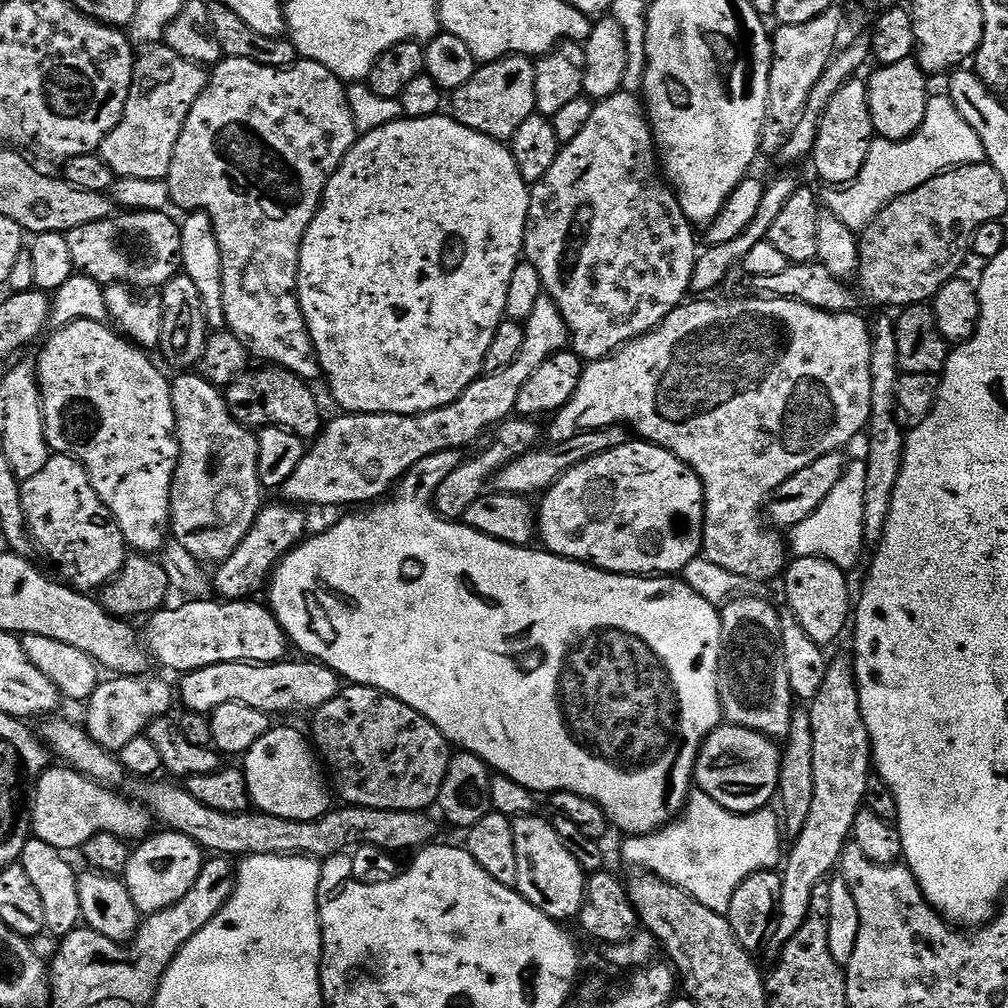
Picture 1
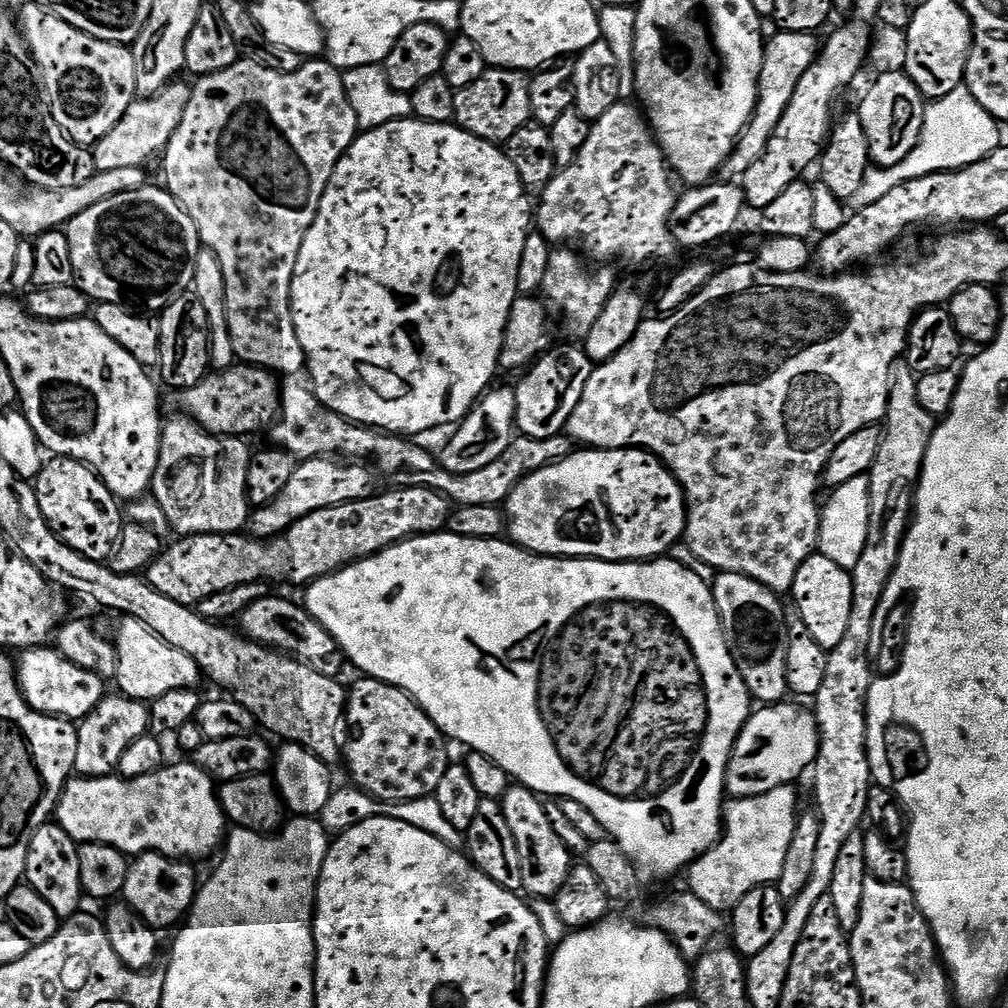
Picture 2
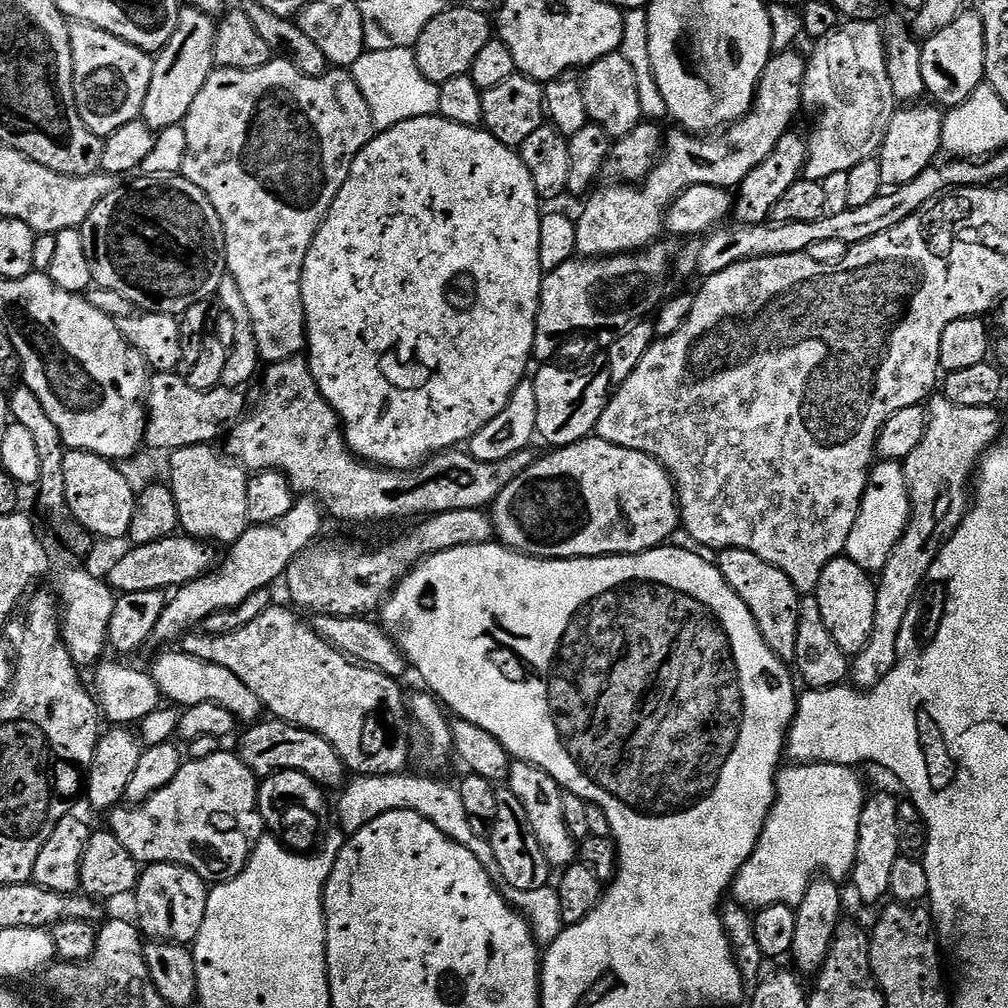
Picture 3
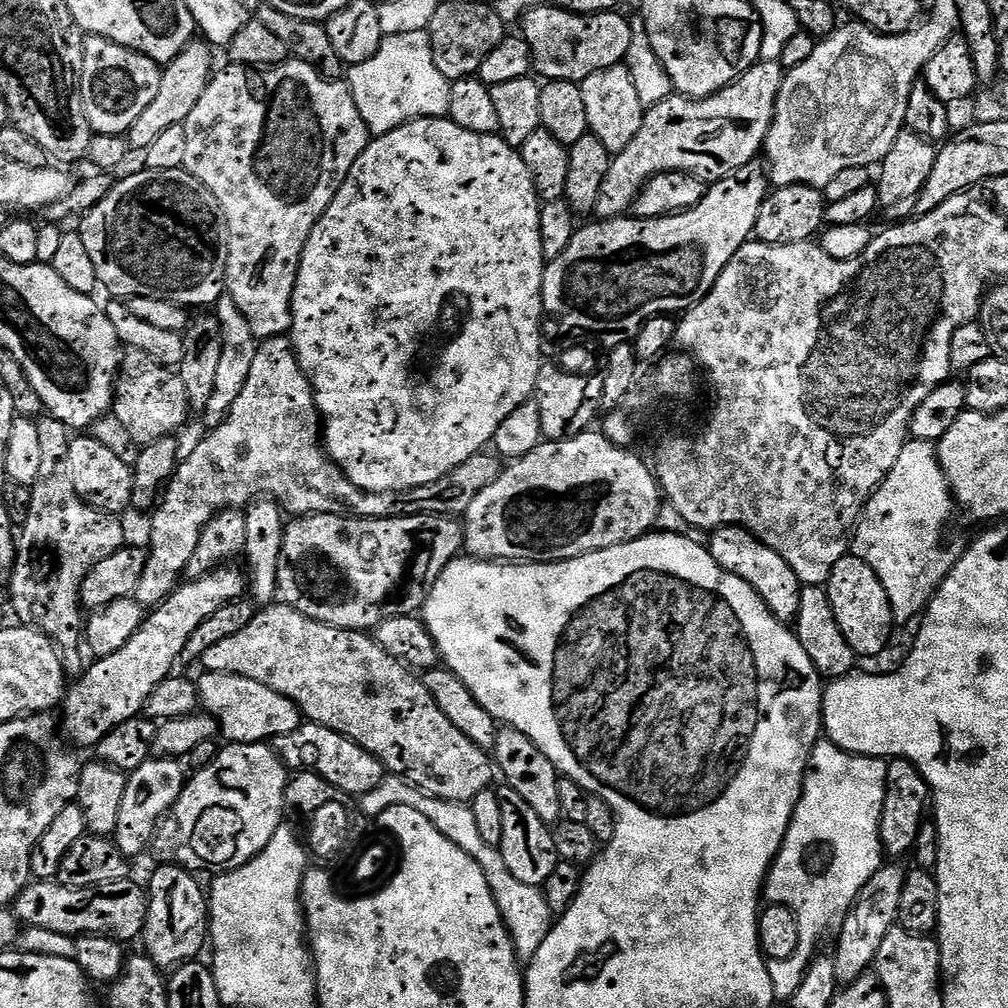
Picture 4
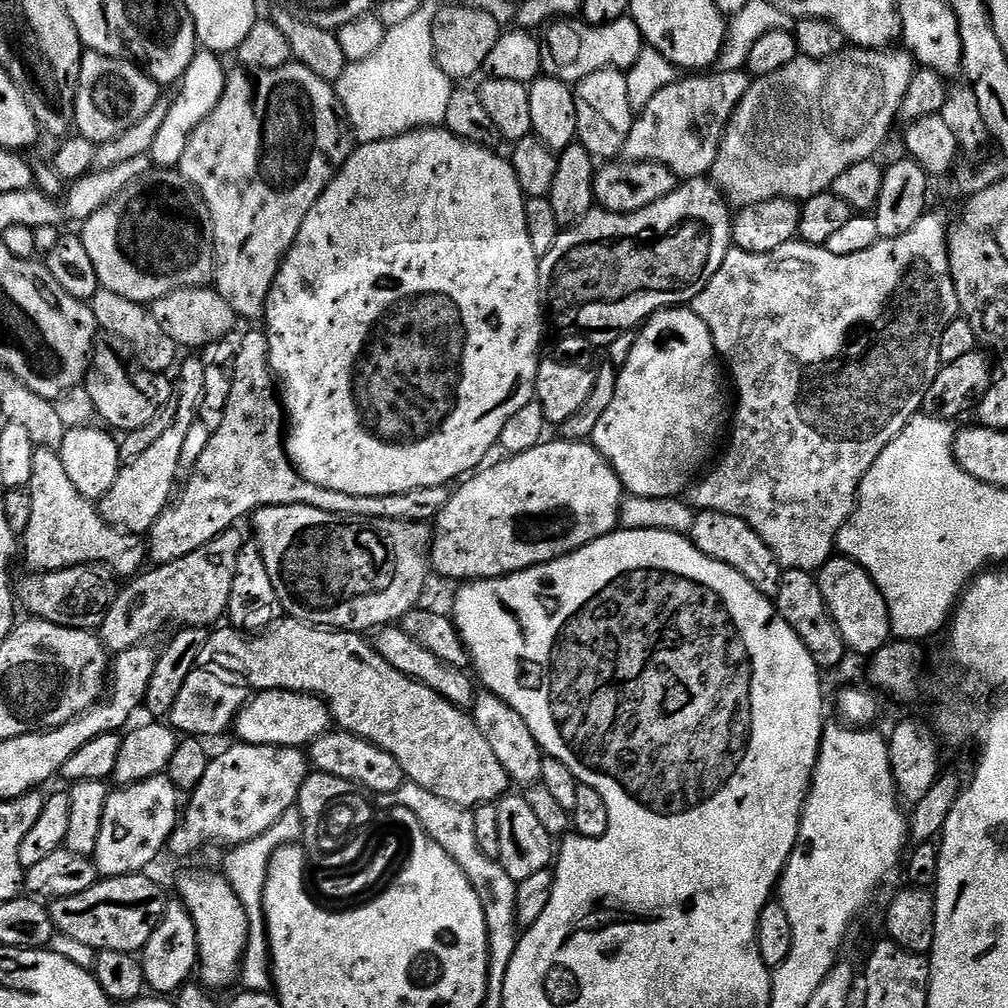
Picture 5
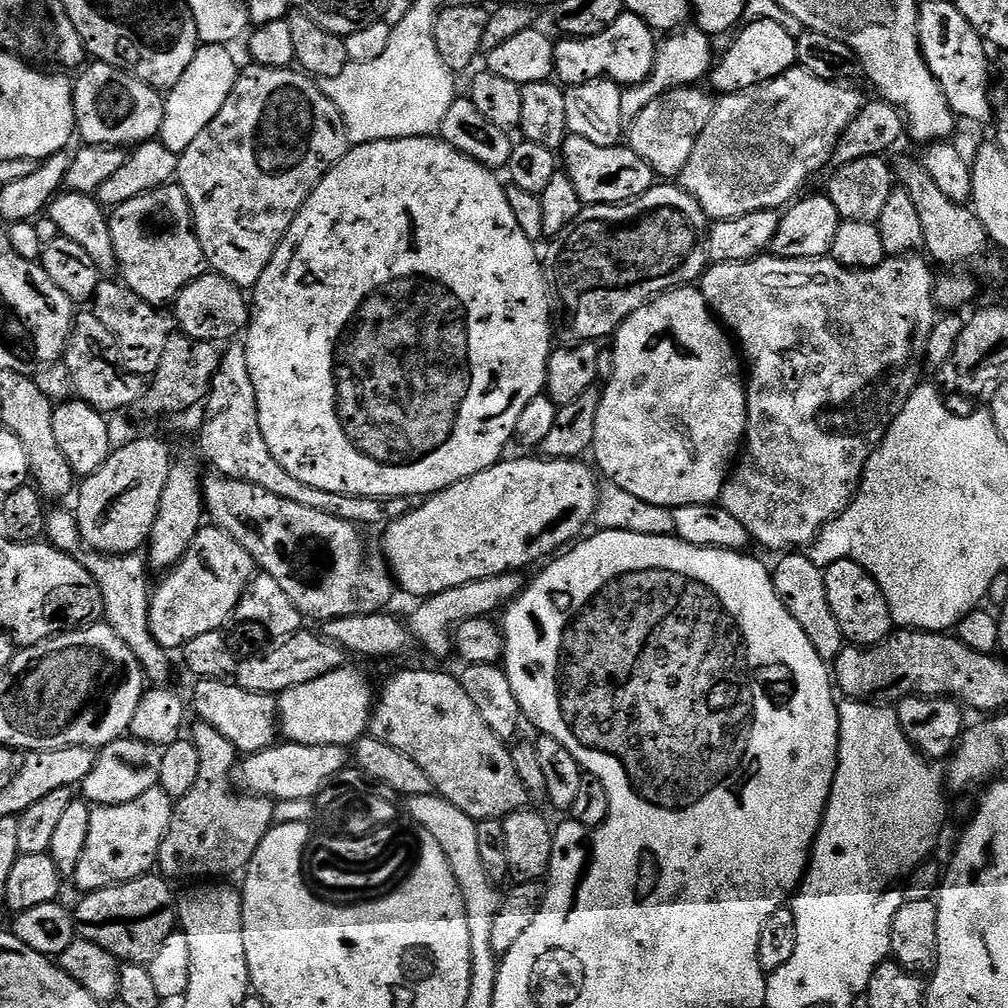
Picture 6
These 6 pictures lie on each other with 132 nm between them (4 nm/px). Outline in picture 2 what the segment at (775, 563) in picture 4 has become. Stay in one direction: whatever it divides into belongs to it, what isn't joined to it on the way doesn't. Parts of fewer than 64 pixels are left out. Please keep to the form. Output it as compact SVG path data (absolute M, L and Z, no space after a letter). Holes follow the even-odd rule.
M722 572L715 578L717 580L713 579L710 587L720 615L724 641L736 657L748 695L764 706L781 703L789 695L786 678L788 631L781 597L746 574Z

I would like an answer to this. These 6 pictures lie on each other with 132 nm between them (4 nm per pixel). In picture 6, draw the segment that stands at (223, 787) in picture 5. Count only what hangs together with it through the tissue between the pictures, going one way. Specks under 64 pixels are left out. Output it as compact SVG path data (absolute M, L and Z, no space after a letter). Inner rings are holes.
M280 742L275 746L245 755L239 761L234 776L239 787L258 796L267 796L273 801L302 798L312 800L321 791L332 776L346 768L350 756L344 748L338 746L306 746L291 742Z

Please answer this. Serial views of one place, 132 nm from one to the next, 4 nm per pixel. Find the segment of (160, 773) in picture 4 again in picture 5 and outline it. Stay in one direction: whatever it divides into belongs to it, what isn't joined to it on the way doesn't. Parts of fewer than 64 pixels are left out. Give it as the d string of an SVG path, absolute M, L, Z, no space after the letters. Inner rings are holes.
M161 774L137 784L126 784L109 791L106 811L102 814L102 831L98 834L98 846L92 855L101 877L135 876L143 873L148 870L144 868L155 862L156 855L167 849L168 840L182 816L182 800L180 804L176 784L170 777L171 775Z

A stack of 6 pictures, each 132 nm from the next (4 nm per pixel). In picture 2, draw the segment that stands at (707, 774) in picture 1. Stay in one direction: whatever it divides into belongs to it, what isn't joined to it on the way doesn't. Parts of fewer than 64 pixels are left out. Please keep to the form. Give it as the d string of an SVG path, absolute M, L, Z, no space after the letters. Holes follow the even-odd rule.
M788 703L760 706L749 715L730 754L726 781L726 792L729 797L761 796L775 788L795 785L797 783L795 780L807 768L809 771L815 765L816 755L820 752L820 726L816 723L816 717L811 711L803 712L798 705Z

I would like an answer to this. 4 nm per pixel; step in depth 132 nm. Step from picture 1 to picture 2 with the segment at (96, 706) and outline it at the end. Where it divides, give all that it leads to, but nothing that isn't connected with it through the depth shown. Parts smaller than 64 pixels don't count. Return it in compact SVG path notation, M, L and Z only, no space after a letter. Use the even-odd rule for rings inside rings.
M123 694L115 695L105 695L100 705L89 716L79 721L76 729L78 734L76 772L81 777L113 775L119 769L122 754L126 754L128 747L149 731L149 705L138 700L131 700L129 696Z

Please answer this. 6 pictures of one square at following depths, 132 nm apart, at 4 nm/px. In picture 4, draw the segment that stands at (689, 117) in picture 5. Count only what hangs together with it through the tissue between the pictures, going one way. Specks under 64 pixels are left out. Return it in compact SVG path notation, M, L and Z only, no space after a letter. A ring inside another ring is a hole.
M757 61L757 63L735 80L705 99L673 94L647 109L642 127L625 150L613 155L610 168L602 181L602 192L598 196L595 215L599 219L619 219L632 207L637 194L649 179L663 174L692 174L705 184L713 184L742 166L753 163L764 147L769 126L772 125L773 108L784 81L783 67L777 61Z

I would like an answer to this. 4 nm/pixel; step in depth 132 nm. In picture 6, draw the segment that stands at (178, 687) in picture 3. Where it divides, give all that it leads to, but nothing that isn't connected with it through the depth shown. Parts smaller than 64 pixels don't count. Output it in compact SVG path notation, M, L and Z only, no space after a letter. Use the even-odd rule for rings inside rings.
M345 666L342 668L336 668L332 672L327 672L322 674L318 678L314 678L314 682L302 682L302 686L294 686L290 690L279 693L278 696L278 732L285 741L294 744L305 744L306 746L338 746L339 748L344 748L345 746L355 745L356 741L360 739L361 736L365 735L369 731L370 721L372 719L372 710L374 707L374 688L372 692L372 684L368 681L368 676L364 672L359 672L356 668L351 668L351 666Z

